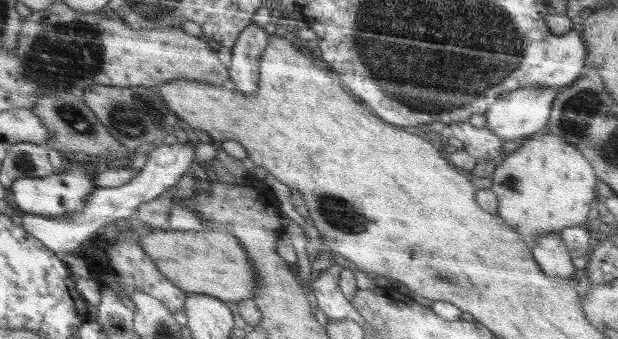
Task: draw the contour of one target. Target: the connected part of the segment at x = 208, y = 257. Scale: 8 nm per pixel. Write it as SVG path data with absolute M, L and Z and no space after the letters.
M155 229L152 232L143 232L138 245L151 257L158 271L187 294L207 294L227 304L236 304L244 299L252 299L257 290L256 274L250 258L238 239L226 231Z

